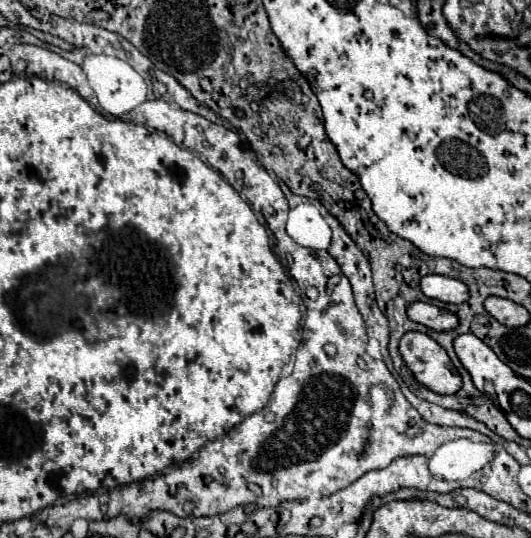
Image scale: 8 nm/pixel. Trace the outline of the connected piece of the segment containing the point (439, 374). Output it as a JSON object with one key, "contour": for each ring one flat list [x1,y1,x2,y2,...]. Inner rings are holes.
{"contour":[[412,331,400,339,400,355,414,377,434,393,454,395,462,387,462,377,446,351,426,333]]}

